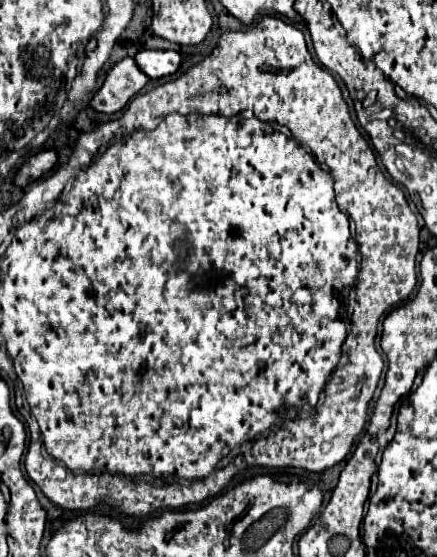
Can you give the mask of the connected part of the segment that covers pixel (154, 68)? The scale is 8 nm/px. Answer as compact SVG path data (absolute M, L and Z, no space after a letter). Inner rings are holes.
M139 51L135 61L149 79L159 79L173 75L179 69L181 55L177 51Z

